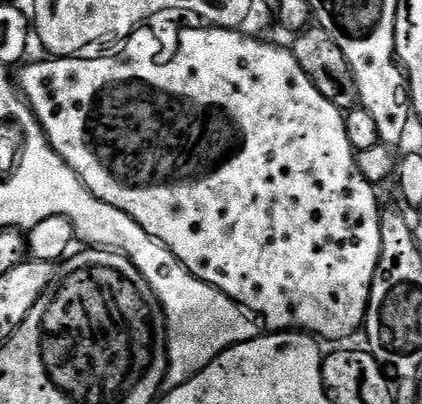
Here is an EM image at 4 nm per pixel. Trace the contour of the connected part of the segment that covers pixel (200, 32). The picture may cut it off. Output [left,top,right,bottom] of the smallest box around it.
[22,25,382,340]

